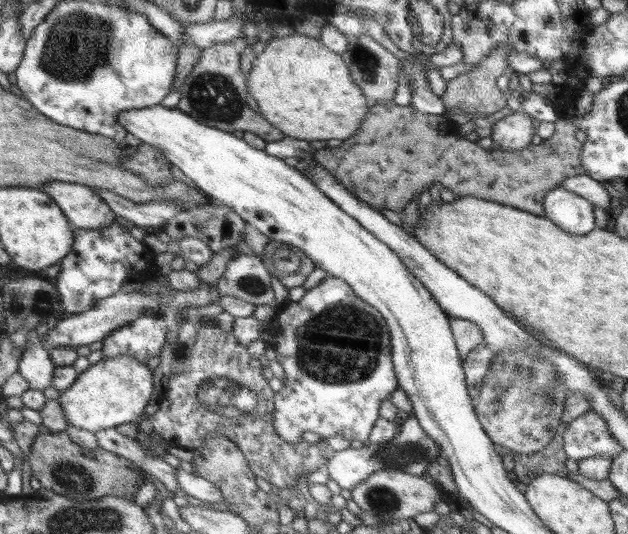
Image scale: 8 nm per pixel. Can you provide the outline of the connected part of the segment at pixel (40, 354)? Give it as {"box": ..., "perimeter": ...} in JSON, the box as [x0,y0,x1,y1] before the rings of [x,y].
{"box":[18,336,56,390],"perimeter":[[[29,336],[30,346],[19,357],[18,372],[32,389],[45,390],[51,385],[56,366],[37,336]]]}

